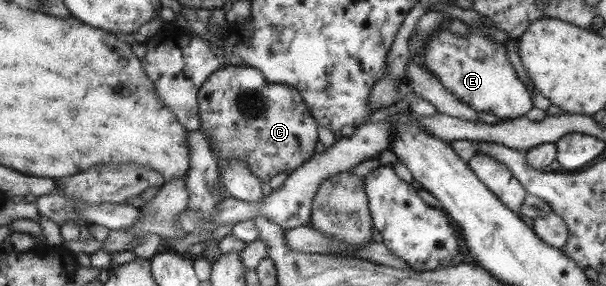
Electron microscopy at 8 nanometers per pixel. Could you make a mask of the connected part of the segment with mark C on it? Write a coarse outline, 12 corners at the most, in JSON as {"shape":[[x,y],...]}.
{"shape":[[249,65],[213,71],[198,130],[262,183],[308,161],[298,90]]}

